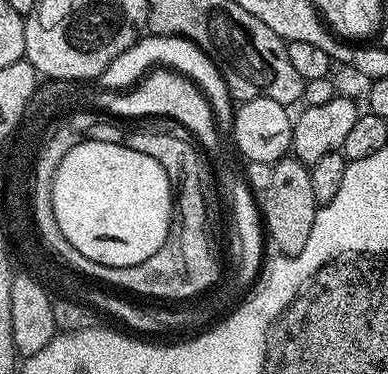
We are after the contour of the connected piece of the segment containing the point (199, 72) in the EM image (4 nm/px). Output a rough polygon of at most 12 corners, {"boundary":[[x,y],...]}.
{"boundary":[[144,36],[98,77],[107,91],[133,87],[161,66],[207,96],[219,137],[235,107],[213,61],[191,40]]}

